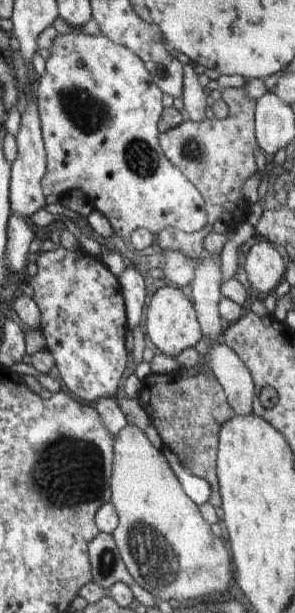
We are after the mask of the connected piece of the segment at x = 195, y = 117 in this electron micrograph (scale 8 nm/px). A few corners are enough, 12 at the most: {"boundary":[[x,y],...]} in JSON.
{"boundary":[[183,63],[185,111],[191,121],[206,119],[207,103],[198,73]]}

